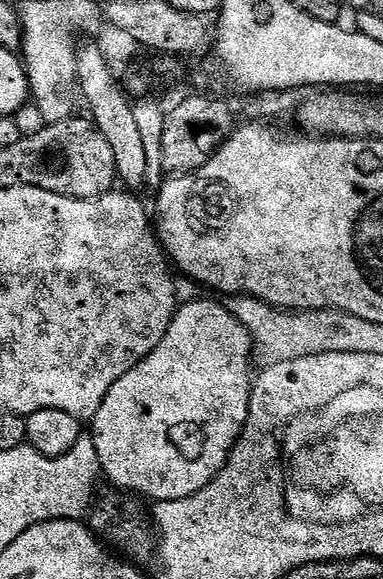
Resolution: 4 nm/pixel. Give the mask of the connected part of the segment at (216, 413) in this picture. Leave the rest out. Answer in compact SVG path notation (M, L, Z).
M200 299L184 302L174 313L171 327L167 327L167 335L163 335L163 339L159 339L159 347L155 347L155 351L151 351L151 355L147 355L147 359L143 359L135 367L131 367L131 371L127 371L127 375L123 375L123 379L119 379L113 384L111 391L107 391L99 411L92 419L91 436L95 443L95 451L99 451L102 474L106 478L109 476L111 484L118 485L121 489L130 489L131 492L138 493L141 497L150 497L150 502L153 503L187 499L198 493L203 487L207 487L207 483L211 483L213 478L221 472L221 468L225 466L233 446L236 445L237 439L241 435L241 430L245 427L255 380L253 365L255 366L255 354L251 335L247 331L247 327L243 327L243 323L239 323L239 319L235 319L235 315L224 304L219 305L215 301L200 301Z

